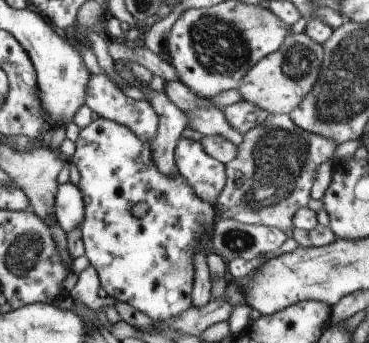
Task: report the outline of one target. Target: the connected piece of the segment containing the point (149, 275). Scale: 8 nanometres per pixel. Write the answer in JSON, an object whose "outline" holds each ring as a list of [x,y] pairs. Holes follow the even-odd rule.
{"outline":[[[103,117],[92,120],[89,126],[80,130],[78,139],[76,140],[75,154],[68,162],[77,167],[80,175],[78,187],[85,204],[85,218],[83,218],[83,224],[80,226],[83,235],[83,246],[85,246],[84,255],[87,256],[91,266],[97,271],[101,287],[106,290],[109,296],[113,296],[115,300],[127,302],[127,304],[130,304],[133,308],[139,310],[139,312],[147,314],[153,322],[167,322],[167,320],[179,316],[181,312],[185,312],[187,308],[192,306],[192,290],[195,282],[193,256],[195,256],[199,250],[210,246],[211,230],[214,226],[213,220],[215,220],[215,207],[211,206],[211,204],[207,204],[207,202],[203,202],[179,174],[177,174],[177,176],[163,176],[163,174],[157,170],[151,152],[150,141],[139,140],[138,135],[131,132],[131,129],[127,128],[127,125],[122,125]],[[139,202],[149,204],[149,210],[147,210],[147,214],[145,214],[143,218],[137,218],[131,212],[132,207]]]}

